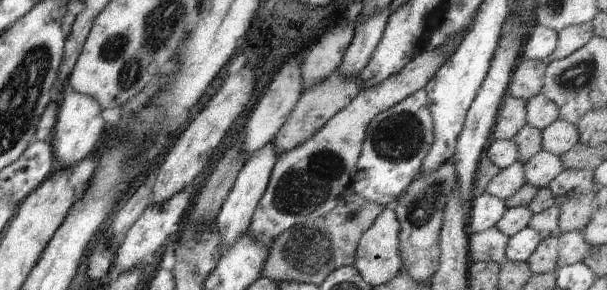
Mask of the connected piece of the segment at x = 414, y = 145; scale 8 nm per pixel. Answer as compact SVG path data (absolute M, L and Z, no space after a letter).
M420 90L378 114L370 122L357 161L351 192L383 208L394 205L421 174L422 162L427 158L434 140L434 122L429 110L428 94Z

